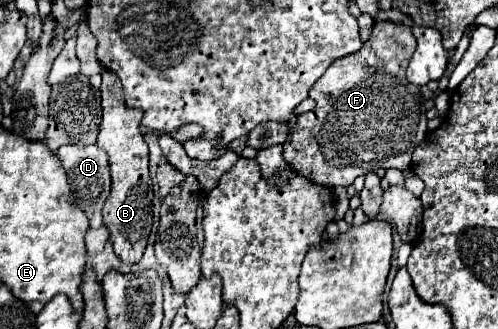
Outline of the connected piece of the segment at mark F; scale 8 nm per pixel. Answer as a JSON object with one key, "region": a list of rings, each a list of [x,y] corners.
{"region":[[[391,20],[375,22],[371,38],[355,54],[335,60],[325,74],[309,90],[309,98],[317,102],[311,112],[305,112],[293,124],[285,144],[283,156],[287,164],[301,176],[321,184],[321,186],[349,186],[357,176],[375,172],[379,168],[407,170],[411,164],[411,154],[421,144],[427,132],[427,116],[423,106],[423,96],[417,86],[407,82],[405,70],[413,56],[415,38],[407,26],[395,24]]]}

